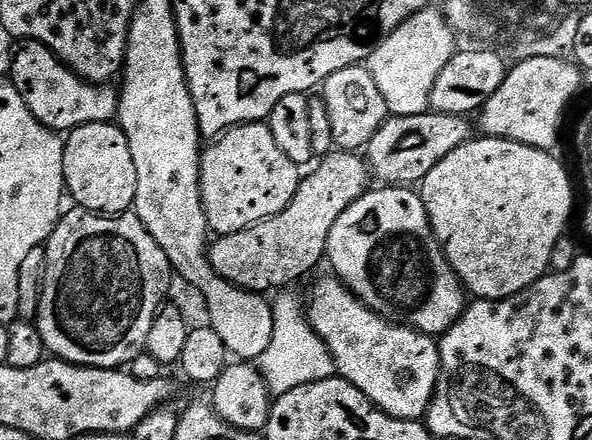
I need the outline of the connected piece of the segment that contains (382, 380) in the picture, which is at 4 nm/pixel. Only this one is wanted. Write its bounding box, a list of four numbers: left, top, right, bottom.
[306,275,440,421]

